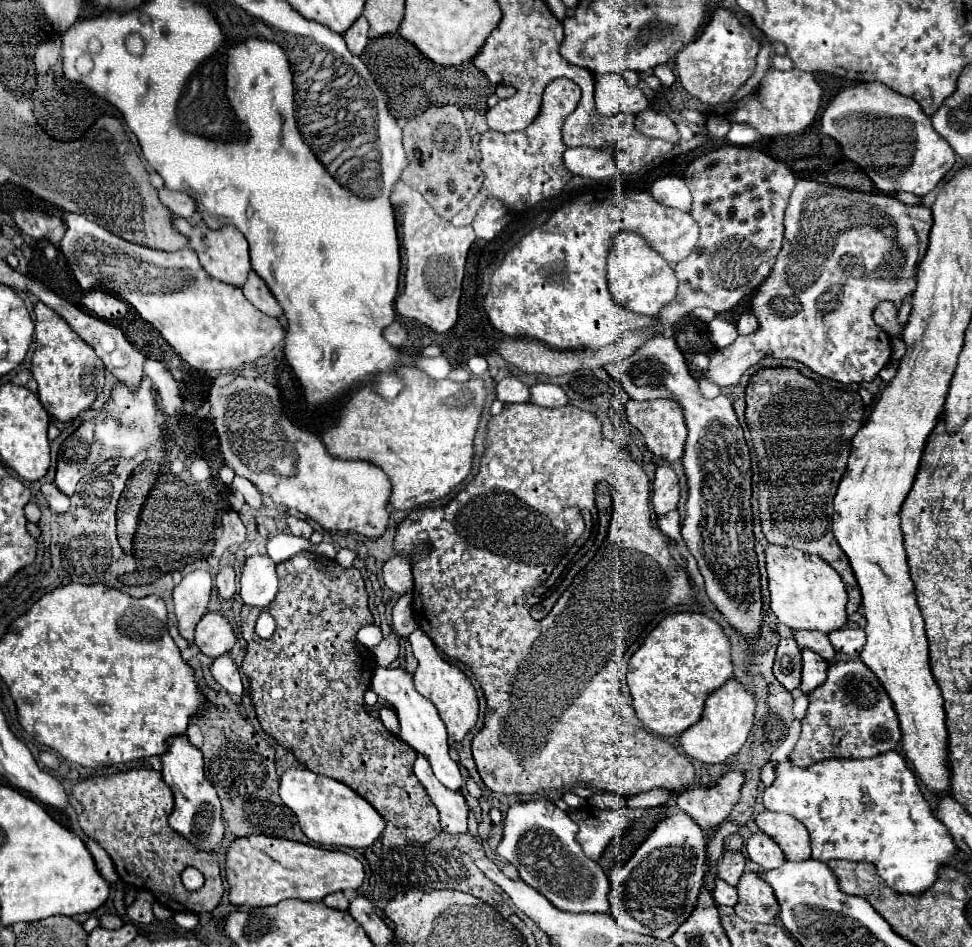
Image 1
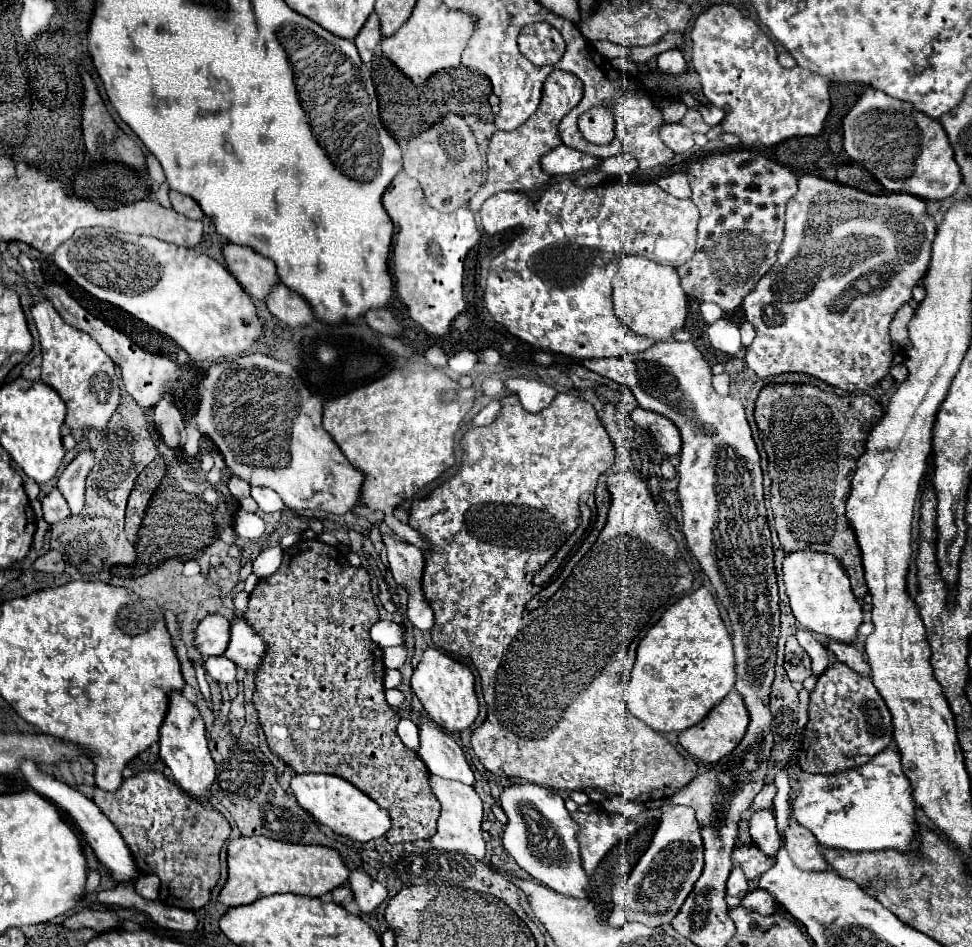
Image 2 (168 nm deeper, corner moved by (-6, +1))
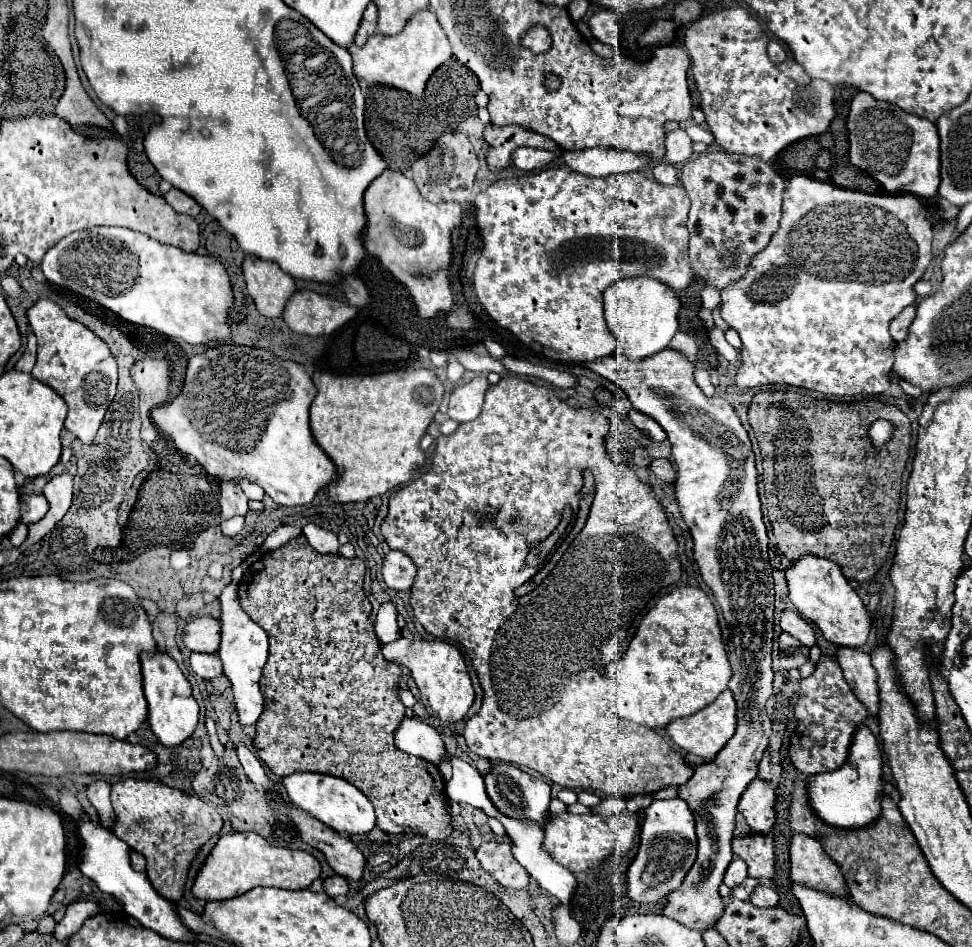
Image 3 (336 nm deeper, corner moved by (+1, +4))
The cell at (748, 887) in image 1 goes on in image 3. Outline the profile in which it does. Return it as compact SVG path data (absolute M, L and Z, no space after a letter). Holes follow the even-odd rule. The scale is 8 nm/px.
M760 883L752 895L750 895L750 901L756 905L756 907L776 907L778 905L778 891L768 885L768 883Z

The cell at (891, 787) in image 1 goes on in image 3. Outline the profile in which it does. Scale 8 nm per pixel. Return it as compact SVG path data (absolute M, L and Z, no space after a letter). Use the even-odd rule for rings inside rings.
M860 725L852 739L848 763L844 763L844 767L832 773L806 777L810 805L816 811L816 815L822 821L842 829L858 829L874 823L880 815L880 797L882 797L880 767L882 767L882 755L878 749L878 741L866 725Z

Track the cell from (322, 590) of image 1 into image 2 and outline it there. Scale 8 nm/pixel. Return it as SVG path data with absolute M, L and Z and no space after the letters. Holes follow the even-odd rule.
M299 540L291 548L283 552L283 562L279 570L269 576L259 580L255 590L249 594L249 606L247 606L247 624L267 642L267 654L263 654L263 662L259 664L259 670L255 672L255 694L253 694L253 704L259 714L261 728L267 736L269 748L285 762L289 764L297 774L303 772L325 772L325 774L335 774L351 784L355 784L361 792L365 792L371 800L375 800L381 808L385 808L391 814L391 830L387 832L387 842L389 844L399 844L399 842L417 842L417 840L429 840L435 836L437 830L437 818L439 818L439 800L429 788L429 772L423 760L417 756L417 752L409 750L401 738L395 732L395 726L399 722L399 714L385 702L385 688L383 688L383 652L375 642L369 638L369 628L379 620L379 610L373 602L373 594L369 588L369 574L365 568L355 568L349 566L345 554L337 550L335 546L323 544L319 540Z

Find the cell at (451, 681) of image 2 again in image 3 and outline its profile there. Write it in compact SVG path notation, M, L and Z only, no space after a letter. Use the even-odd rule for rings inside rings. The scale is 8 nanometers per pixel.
M398 639L398 659L404 667L412 671L412 677L420 689L422 703L432 709L440 721L456 723L460 721L474 703L474 687L468 675L462 653L448 641L424 641L424 639Z

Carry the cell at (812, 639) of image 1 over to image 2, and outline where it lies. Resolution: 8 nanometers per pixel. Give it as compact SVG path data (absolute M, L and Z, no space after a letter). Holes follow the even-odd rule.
M829 640L827 648L837 656L839 662L847 664L851 670L855 670L857 674L869 674L871 668L865 660L861 660L861 654L857 648L853 648L851 644L843 644L843 642L835 642L835 640Z

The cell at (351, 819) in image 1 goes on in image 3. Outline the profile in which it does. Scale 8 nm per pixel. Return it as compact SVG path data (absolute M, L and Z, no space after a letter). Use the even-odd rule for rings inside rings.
M292 773L282 779L282 785L286 789L288 799L308 811L312 817L320 819L340 835L362 835L368 833L370 829L376 827L376 815L372 803L366 799L366 795L352 787L346 779L334 777L334 775L324 775L324 773Z

